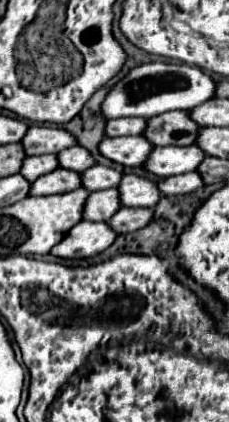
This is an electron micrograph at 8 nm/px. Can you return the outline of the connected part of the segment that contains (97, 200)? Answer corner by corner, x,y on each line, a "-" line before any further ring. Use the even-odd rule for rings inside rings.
94,191
88,195
82,219
84,221
108,221
120,209
118,191

